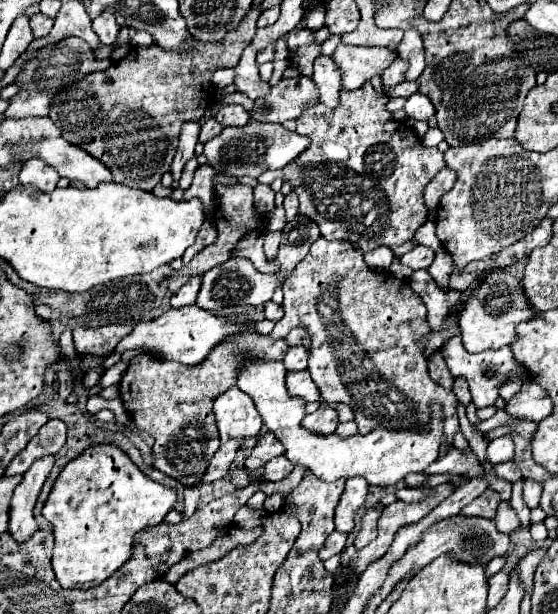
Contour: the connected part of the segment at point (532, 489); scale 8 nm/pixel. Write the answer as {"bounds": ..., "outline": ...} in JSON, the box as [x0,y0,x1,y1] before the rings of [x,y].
{"bounds":[523,479,541,509],"outline":[[[527,479],[525,481],[525,489],[523,489],[523,499],[525,499],[525,503],[527,503],[527,507],[529,509],[535,509],[535,507],[539,507],[539,499],[541,499],[541,483],[537,483],[537,481],[531,481],[531,479]]]}

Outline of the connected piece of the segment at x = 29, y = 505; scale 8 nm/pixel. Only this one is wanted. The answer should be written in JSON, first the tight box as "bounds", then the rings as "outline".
{"bounds":[9,455,55,543],"outline":[[[53,455],[37,459],[31,465],[31,469],[23,475],[23,481],[15,487],[9,509],[9,533],[17,543],[25,543],[39,529],[33,517],[33,507],[53,463],[55,463]]]}

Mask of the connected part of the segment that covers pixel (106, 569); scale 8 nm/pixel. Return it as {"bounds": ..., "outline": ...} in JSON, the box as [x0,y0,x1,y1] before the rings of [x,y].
{"bounds":[41,443,177,589],"outline":[[[99,443],[71,459],[47,497],[41,515],[53,525],[53,571],[65,587],[89,589],[113,575],[133,551],[133,535],[154,527],[173,509],[177,493],[139,471],[121,447]]]}

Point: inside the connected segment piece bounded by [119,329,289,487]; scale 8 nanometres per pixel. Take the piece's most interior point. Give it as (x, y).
(174, 403)

